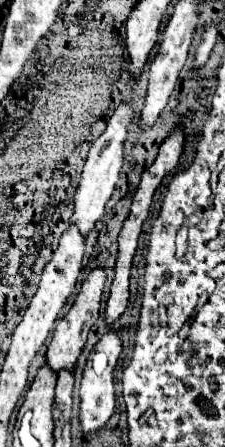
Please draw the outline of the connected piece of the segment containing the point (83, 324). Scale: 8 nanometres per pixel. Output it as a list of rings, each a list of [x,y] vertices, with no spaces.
[[[95,268],[89,272],[87,280],[83,282],[71,310],[59,320],[57,324],[57,330],[53,334],[53,340],[49,344],[49,350],[47,350],[47,366],[59,374],[61,370],[69,370],[73,372],[75,370],[75,364],[77,364],[77,358],[87,342],[87,334],[91,330],[91,326],[95,324],[95,320],[99,318],[99,308],[101,308],[101,294],[103,294],[103,286],[105,286],[105,270],[103,268]]]

